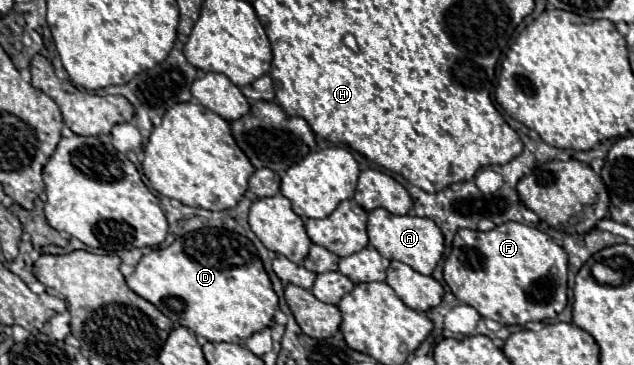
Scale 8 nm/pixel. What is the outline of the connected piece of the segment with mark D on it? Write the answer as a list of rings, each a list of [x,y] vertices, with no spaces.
[[[204,228],[184,238],[176,238],[166,248],[150,250],[140,258],[136,270],[126,278],[126,284],[144,300],[152,302],[174,324],[190,328],[196,336],[208,342],[234,342],[244,344],[254,332],[260,332],[272,324],[278,308],[278,296],[272,290],[272,282],[256,254],[254,244],[226,228]]]

